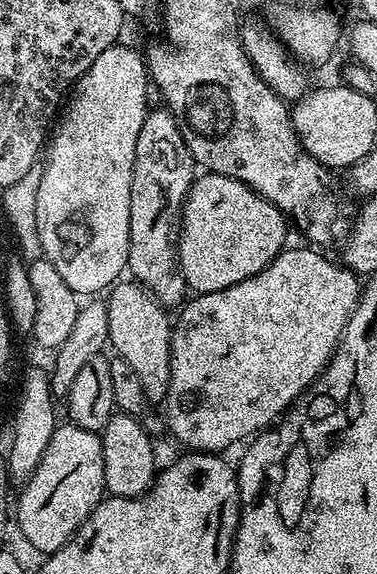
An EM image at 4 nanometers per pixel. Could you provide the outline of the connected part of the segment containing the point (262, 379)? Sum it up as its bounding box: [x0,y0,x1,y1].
[164,247,360,454]

